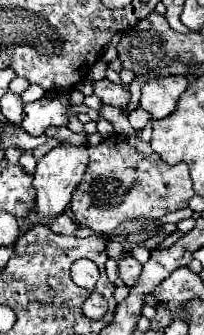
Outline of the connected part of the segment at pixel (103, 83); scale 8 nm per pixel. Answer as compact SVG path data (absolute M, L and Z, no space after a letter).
M100 79L100 81L94 81L94 93L98 95L98 99L106 105L112 105L112 107L126 107L130 103L130 91L120 85L120 83L112 83L108 79Z

